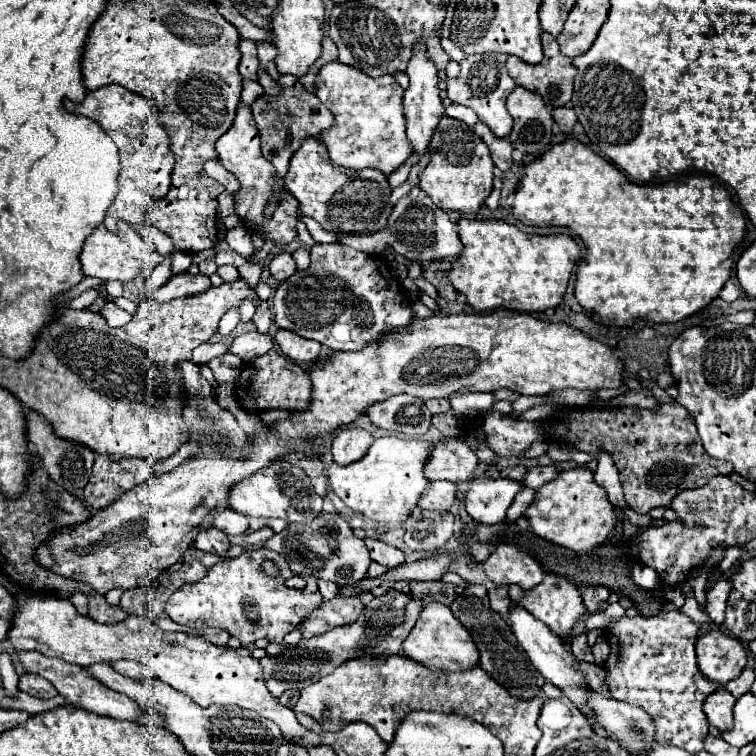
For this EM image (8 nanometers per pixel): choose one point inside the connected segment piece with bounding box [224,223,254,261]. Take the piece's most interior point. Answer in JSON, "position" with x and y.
{"position":[239,239]}

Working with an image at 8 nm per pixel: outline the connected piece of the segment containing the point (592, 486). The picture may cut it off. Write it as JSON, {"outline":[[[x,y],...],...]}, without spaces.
{"outline":[[[590,467],[564,471],[554,481],[540,487],[534,503],[524,515],[530,519],[536,535],[578,553],[586,553],[602,545],[618,523],[618,507],[608,501],[606,489],[594,481],[594,471]]]}

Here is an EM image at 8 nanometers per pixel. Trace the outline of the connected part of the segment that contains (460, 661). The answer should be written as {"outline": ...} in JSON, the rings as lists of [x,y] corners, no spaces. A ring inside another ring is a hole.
{"outline":[[[430,601],[422,609],[416,625],[412,627],[410,635],[402,643],[402,651],[404,651],[406,657],[410,657],[410,659],[414,659],[418,663],[426,663],[432,669],[460,671],[460,669],[474,667],[474,663],[478,665],[478,649],[476,649],[474,641],[470,639],[470,633],[452,615],[450,607],[444,605],[444,603],[438,603],[438,601]]]}

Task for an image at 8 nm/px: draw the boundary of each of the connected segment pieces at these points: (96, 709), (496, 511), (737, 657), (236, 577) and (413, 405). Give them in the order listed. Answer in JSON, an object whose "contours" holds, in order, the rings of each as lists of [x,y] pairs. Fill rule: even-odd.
{"contours":[[[[28,651],[28,653],[20,653],[20,661],[24,663],[24,671],[28,673],[38,673],[42,675],[44,679],[48,679],[56,691],[72,705],[76,707],[82,707],[86,711],[92,711],[92,713],[98,713],[98,715],[104,715],[104,717],[112,717],[112,719],[140,719],[142,715],[146,715],[146,711],[142,711],[138,707],[138,703],[134,703],[132,699],[128,699],[126,695],[122,693],[116,693],[108,687],[104,687],[102,683],[96,683],[94,679],[90,679],[90,675],[80,667],[80,665],[72,665],[72,663],[66,663],[62,659],[52,659],[52,657],[44,657],[36,651]]],[[[478,477],[466,491],[466,511],[482,525],[506,521],[506,511],[514,497],[522,491],[522,483],[506,477]]],[[[718,629],[698,637],[696,655],[700,671],[720,685],[736,679],[748,663],[744,645]]],[[[270,549],[246,551],[234,559],[218,561],[214,567],[206,571],[206,575],[200,581],[186,583],[180,589],[176,589],[166,603],[166,613],[176,623],[196,629],[224,627],[230,635],[238,637],[242,645],[252,645],[262,637],[280,643],[288,631],[298,627],[322,603],[322,595],[318,591],[314,575],[302,575],[302,579],[306,581],[306,587],[302,589],[294,589],[284,583],[284,579],[293,575],[288,563],[279,553]],[[264,559],[276,561],[276,565],[280,567],[278,579],[266,577],[260,571],[260,563]]],[[[396,395],[382,403],[374,403],[368,407],[366,415],[376,427],[404,437],[424,435],[432,419],[432,413],[426,409],[424,401],[408,395]]]]}

